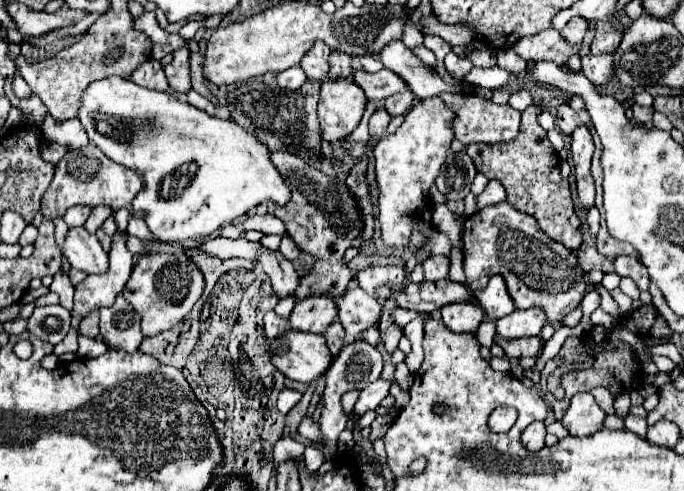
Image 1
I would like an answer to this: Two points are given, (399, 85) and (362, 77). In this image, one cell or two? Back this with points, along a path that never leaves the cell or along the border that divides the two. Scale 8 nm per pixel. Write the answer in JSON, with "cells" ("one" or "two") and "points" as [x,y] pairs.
{"cells":"one","points":[[383,80]]}

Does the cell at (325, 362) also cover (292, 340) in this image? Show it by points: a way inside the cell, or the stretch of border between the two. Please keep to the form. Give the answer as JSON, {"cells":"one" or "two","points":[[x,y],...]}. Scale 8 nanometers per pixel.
{"cells":"one","points":[[308,355]]}

